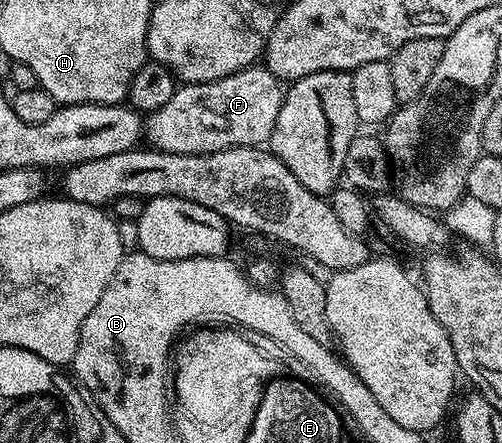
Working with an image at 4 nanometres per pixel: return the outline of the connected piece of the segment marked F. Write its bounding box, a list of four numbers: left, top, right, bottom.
[144,64,284,156]

